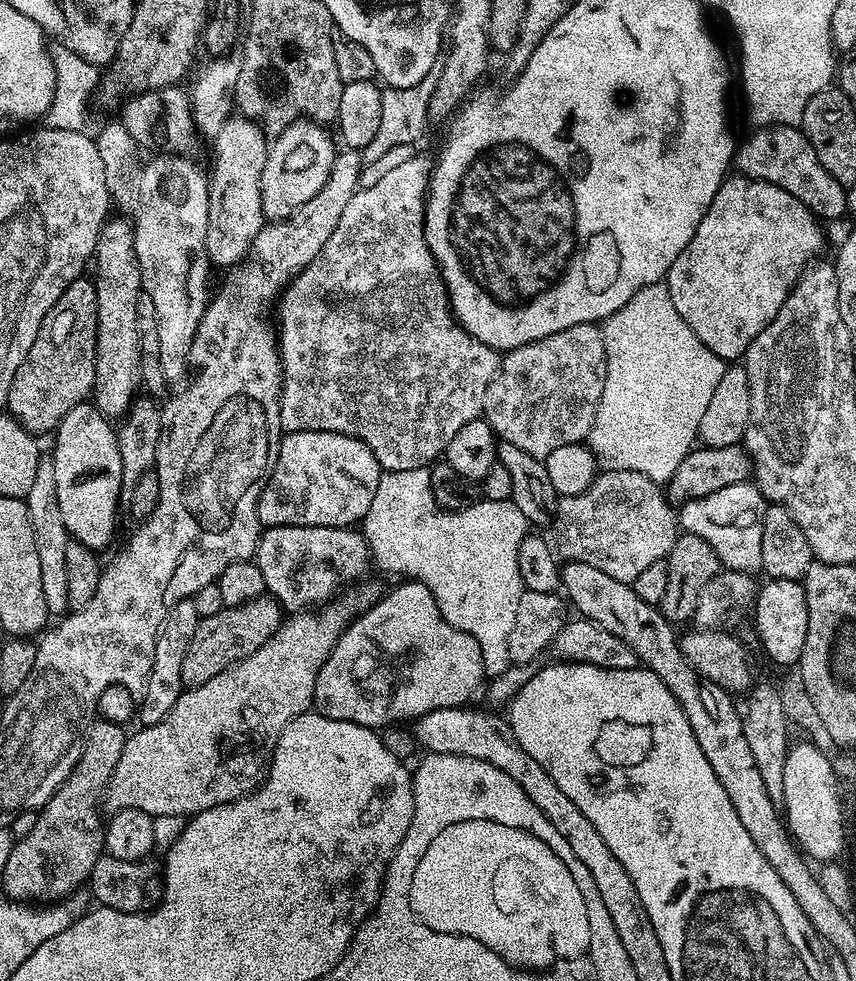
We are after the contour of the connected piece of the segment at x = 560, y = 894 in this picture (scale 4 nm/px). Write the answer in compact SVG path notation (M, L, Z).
M472 821L464 825L453 825L444 828L432 844L424 844L424 856L416 856L416 872L408 872L408 918L422 918L430 926L444 933L457 933L462 938L471 935L479 936L484 943L496 948L496 952L504 952L508 960L520 960L520 964L548 964L552 956L572 956L576 948L584 948L588 944L588 924L584 924L584 904L580 904L580 892L576 892L576 884L572 884L572 876L564 872L564 864L544 848L544 844L536 844L532 836L524 836L524 832L512 832L512 828L496 828L496 824L474 824Z

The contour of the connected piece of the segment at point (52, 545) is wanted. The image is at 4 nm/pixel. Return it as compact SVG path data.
M41 459L26 503L30 514L30 526L34 526L34 546L38 546L38 563L42 569L42 594L46 594L46 606L49 613L67 613L69 607L66 590L66 546L70 537L66 530L66 522L62 522L62 510L58 510L58 486L54 482L54 466L51 459Z

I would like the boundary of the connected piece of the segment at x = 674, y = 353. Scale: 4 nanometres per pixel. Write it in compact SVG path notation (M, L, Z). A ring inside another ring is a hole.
M663 283L638 290L638 294L634 294L614 315L603 321L602 331L606 378L592 428L588 431L587 447L592 449L592 455L601 469L610 472L630 470L650 478L655 484L667 485L674 470L697 443L702 414L706 414L710 398L714 398L714 389L726 367L725 361L719 360L696 337L694 330L682 322Z

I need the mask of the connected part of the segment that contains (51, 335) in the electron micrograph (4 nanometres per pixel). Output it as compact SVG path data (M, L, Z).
M91 279L70 282L62 290L62 298L54 302L50 314L30 346L30 354L18 366L10 386L7 411L27 432L55 433L74 406L85 403L96 386L96 335L98 334L98 294Z

